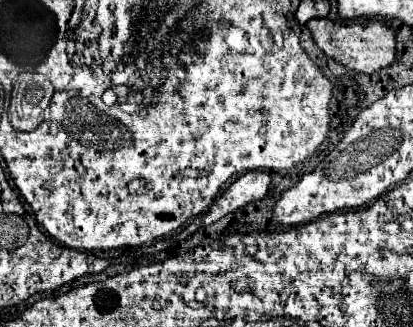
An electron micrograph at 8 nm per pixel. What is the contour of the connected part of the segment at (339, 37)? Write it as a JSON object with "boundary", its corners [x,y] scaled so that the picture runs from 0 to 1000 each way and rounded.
{"boundary":[[[755,58],[741,70],[751,89],[760,131],[809,187],[828,193],[838,211],[867,217],[867,223],[910,223],[930,205],[939,205],[954,187],[959,131],[954,131],[954,95],[939,89],[930,70],[881,70],[881,76],[814,76],[799,58]]]}

